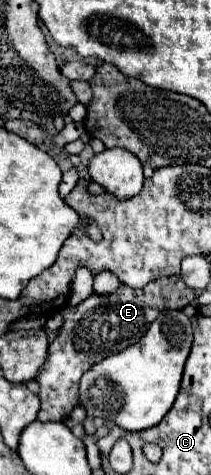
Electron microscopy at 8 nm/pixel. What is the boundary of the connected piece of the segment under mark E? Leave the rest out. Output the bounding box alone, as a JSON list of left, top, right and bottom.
[37,275,195,421]

